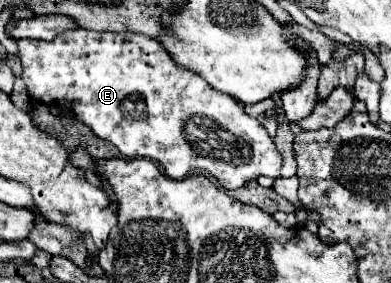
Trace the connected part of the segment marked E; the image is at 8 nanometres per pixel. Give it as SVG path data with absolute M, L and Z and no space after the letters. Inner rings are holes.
M73 29L53 41L19 39L19 59L29 95L45 105L69 111L79 123L85 123L95 137L113 143L125 157L145 157L163 167L171 179L183 179L191 169L205 169L225 189L237 189L243 183L267 175L277 179L281 153L277 151L267 129L249 117L235 99L213 91L199 75L183 71L171 63L171 57L147 35L107 33L91 29Z

